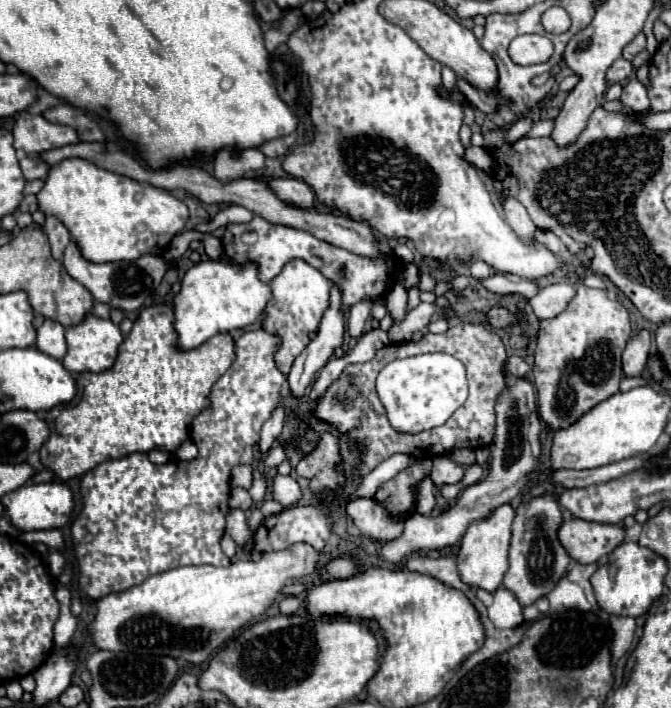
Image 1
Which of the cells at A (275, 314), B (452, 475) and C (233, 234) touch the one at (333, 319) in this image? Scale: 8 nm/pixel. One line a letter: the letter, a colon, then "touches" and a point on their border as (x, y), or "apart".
A: touches (325, 309)
B: apart
C: touches (340, 295)

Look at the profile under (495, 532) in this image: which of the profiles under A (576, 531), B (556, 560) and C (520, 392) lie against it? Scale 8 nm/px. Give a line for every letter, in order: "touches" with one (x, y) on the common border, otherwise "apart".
A: apart
B: touches (509, 546)
C: touches (482, 517)

